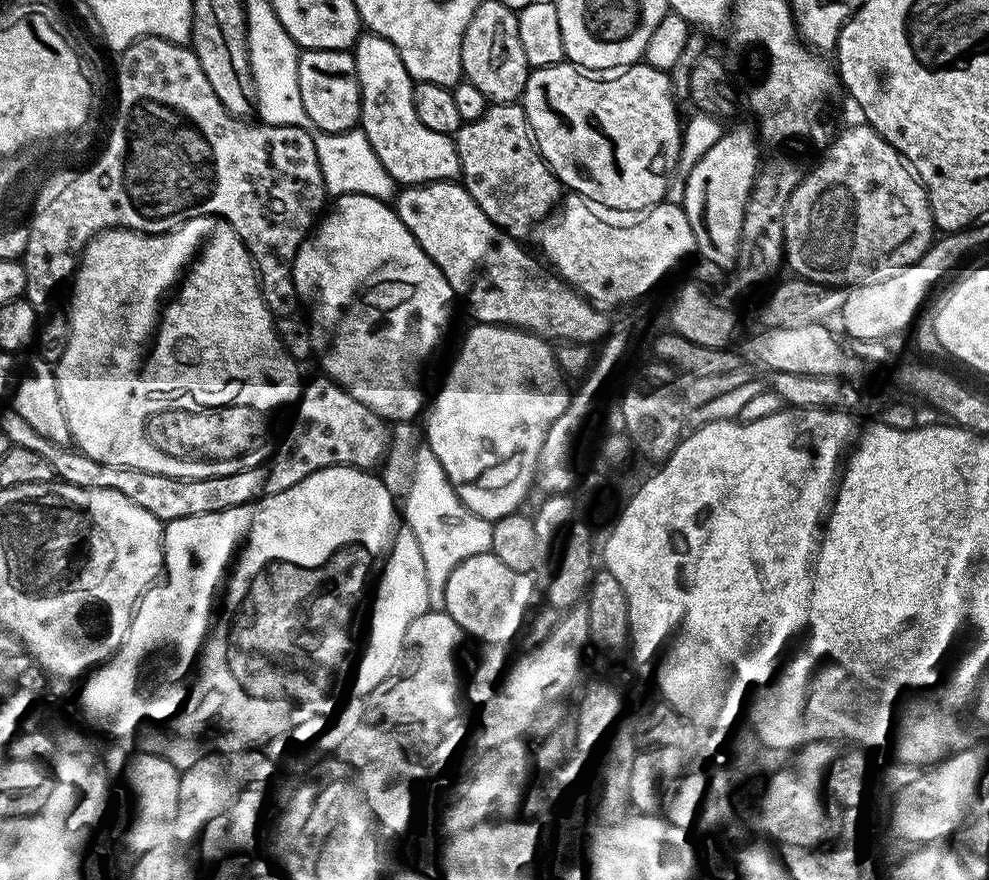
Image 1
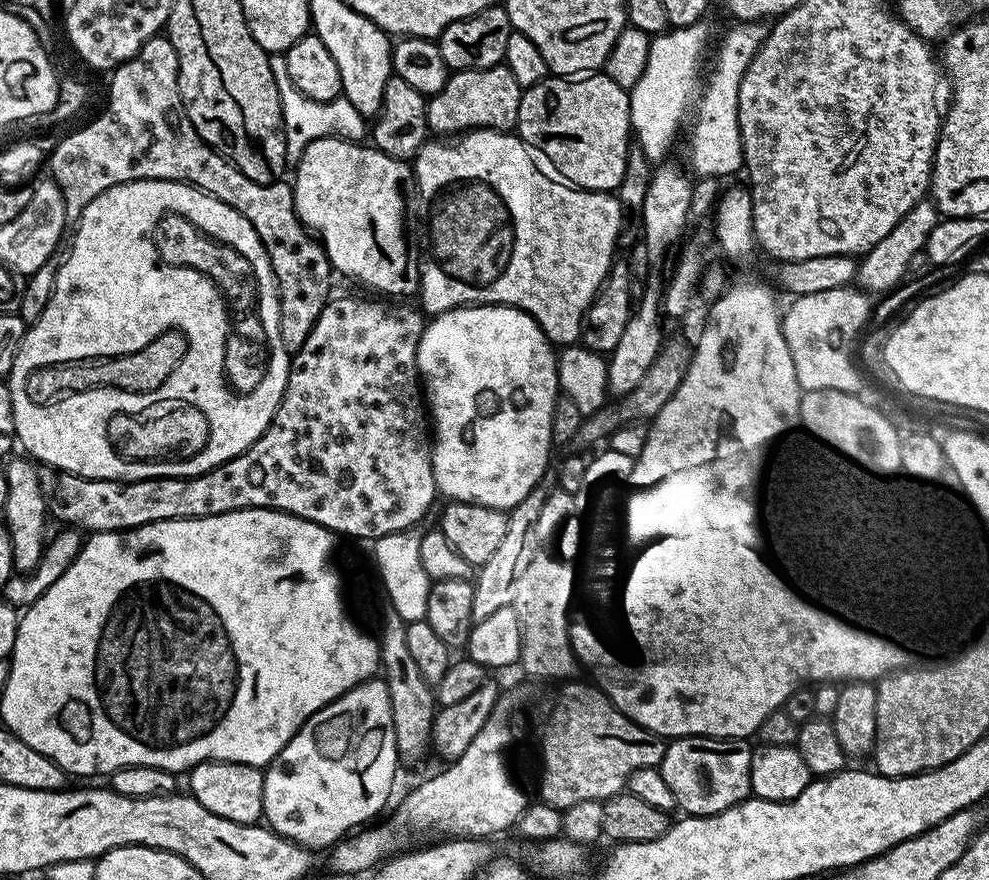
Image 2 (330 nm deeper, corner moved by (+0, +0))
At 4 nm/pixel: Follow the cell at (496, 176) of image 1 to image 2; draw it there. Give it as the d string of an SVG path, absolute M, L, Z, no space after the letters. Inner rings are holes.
M495 64L492 68L462 68L453 71L442 90L431 93L426 122L429 133L440 138L452 138L473 128L512 130L516 127L522 86L510 74L508 65Z

